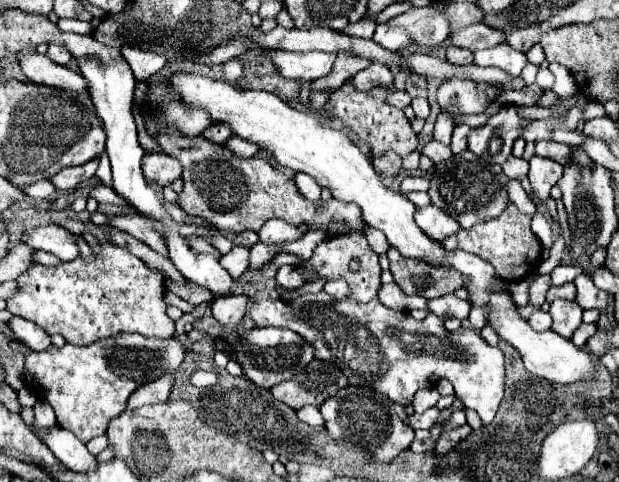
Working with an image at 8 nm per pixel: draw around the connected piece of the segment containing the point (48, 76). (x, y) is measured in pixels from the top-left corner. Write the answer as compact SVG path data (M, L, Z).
M27 54L25 58L19 60L19 64L21 64L23 74L35 84L61 88L61 90L67 90L67 92L73 92L73 94L87 94L85 78L81 74L69 70L67 66L55 64L47 56Z

